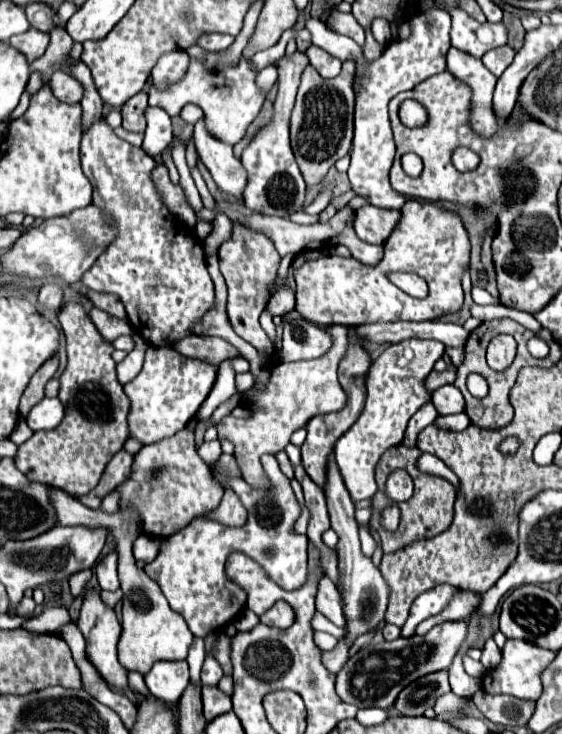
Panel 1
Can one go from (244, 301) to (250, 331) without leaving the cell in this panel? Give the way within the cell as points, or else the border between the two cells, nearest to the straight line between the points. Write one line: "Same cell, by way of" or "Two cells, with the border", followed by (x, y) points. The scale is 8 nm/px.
Same cell, by way of (247, 316)

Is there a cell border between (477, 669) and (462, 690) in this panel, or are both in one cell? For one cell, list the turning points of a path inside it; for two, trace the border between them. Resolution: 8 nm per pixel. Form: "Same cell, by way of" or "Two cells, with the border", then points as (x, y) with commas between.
Two cells, with the border (463, 655), (462, 662), (465, 671), (469, 675), (472, 675), (477, 679), (481, 679)

